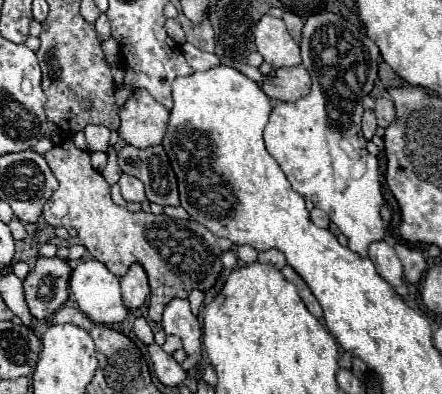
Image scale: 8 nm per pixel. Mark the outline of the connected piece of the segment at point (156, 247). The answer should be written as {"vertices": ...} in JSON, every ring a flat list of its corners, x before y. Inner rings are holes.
{"vertices":[[70,139,54,145,44,157,54,177,60,181,60,187,44,203,44,219,52,227,74,227,90,255,102,261,116,277,124,277,134,263,142,265,152,289,148,305,150,321,160,323,164,307,172,299,186,299,192,289,206,293,216,285,224,269,220,255,234,249,230,239,212,235,204,225,192,219,172,219,164,213,152,215,144,211,130,213,126,207,114,205,110,199,110,185,90,165,90,155,76,149]]}

